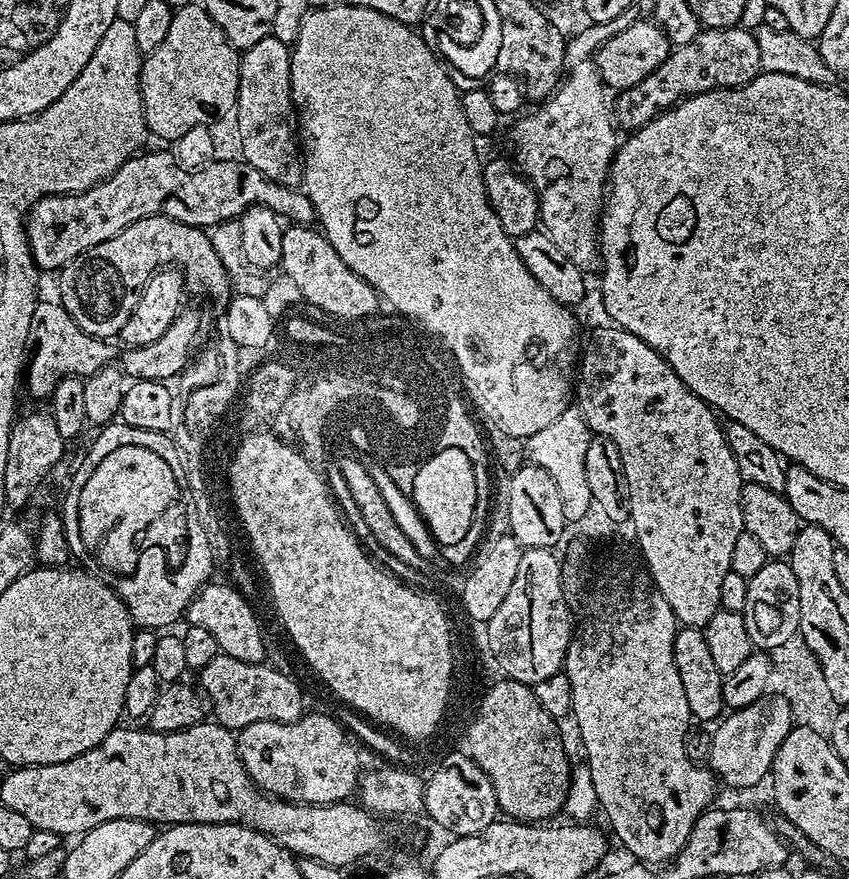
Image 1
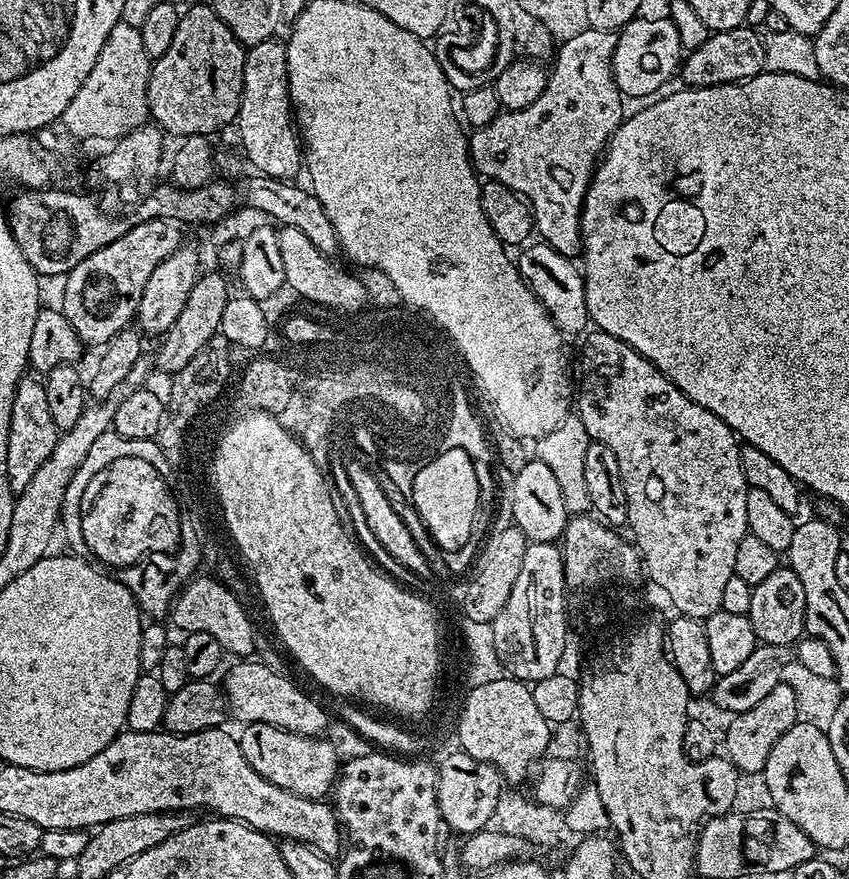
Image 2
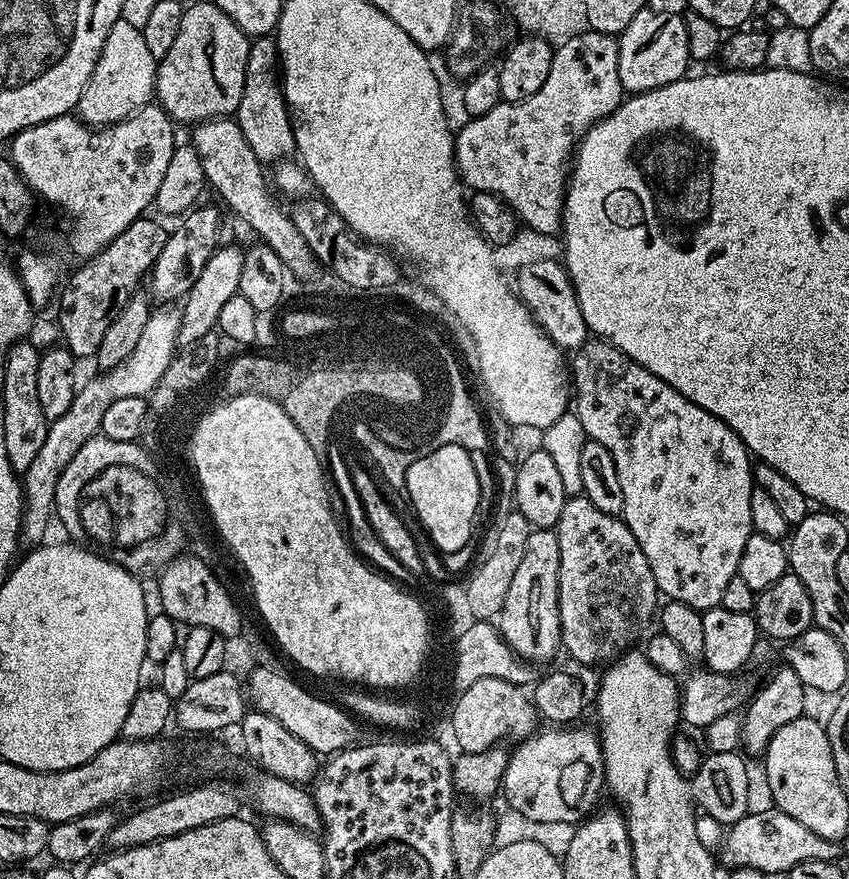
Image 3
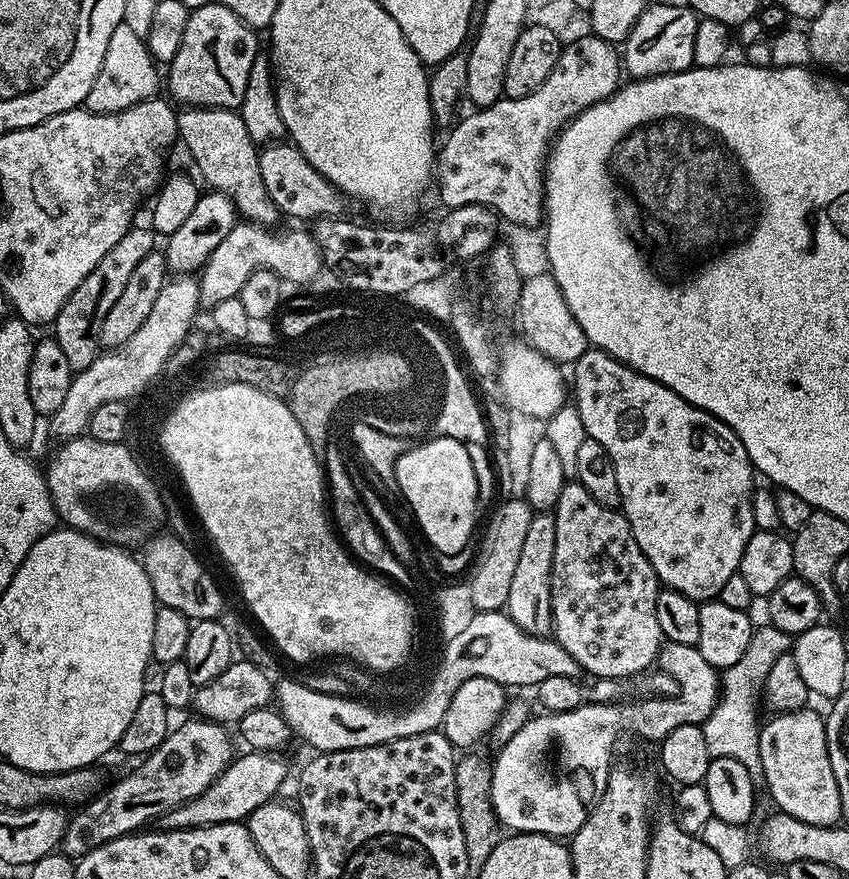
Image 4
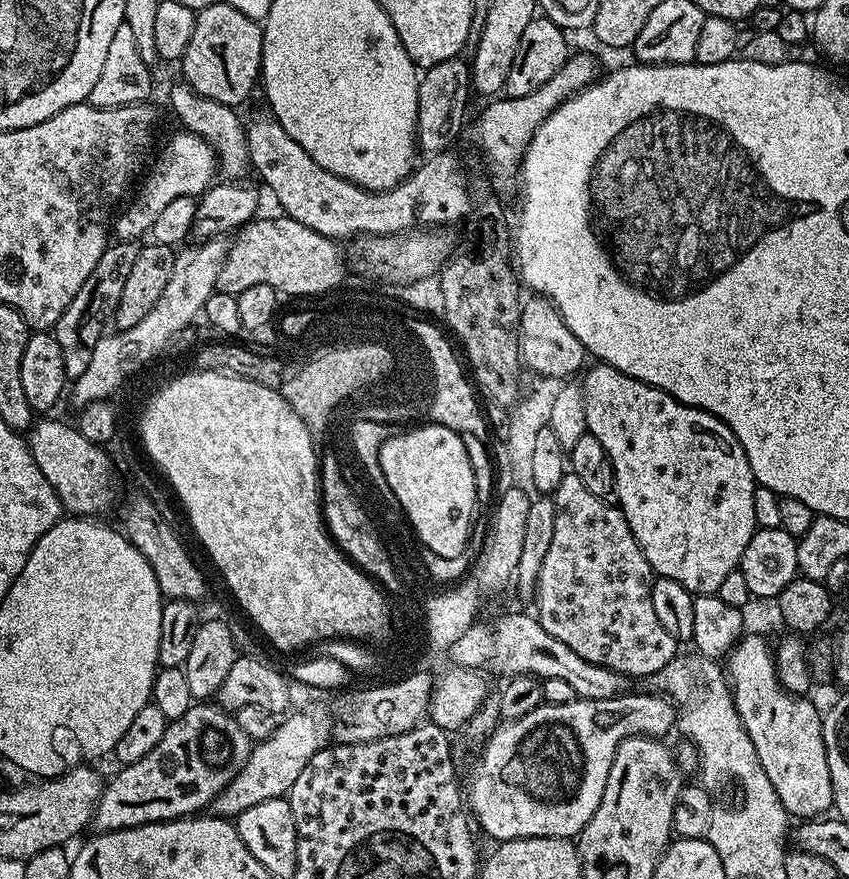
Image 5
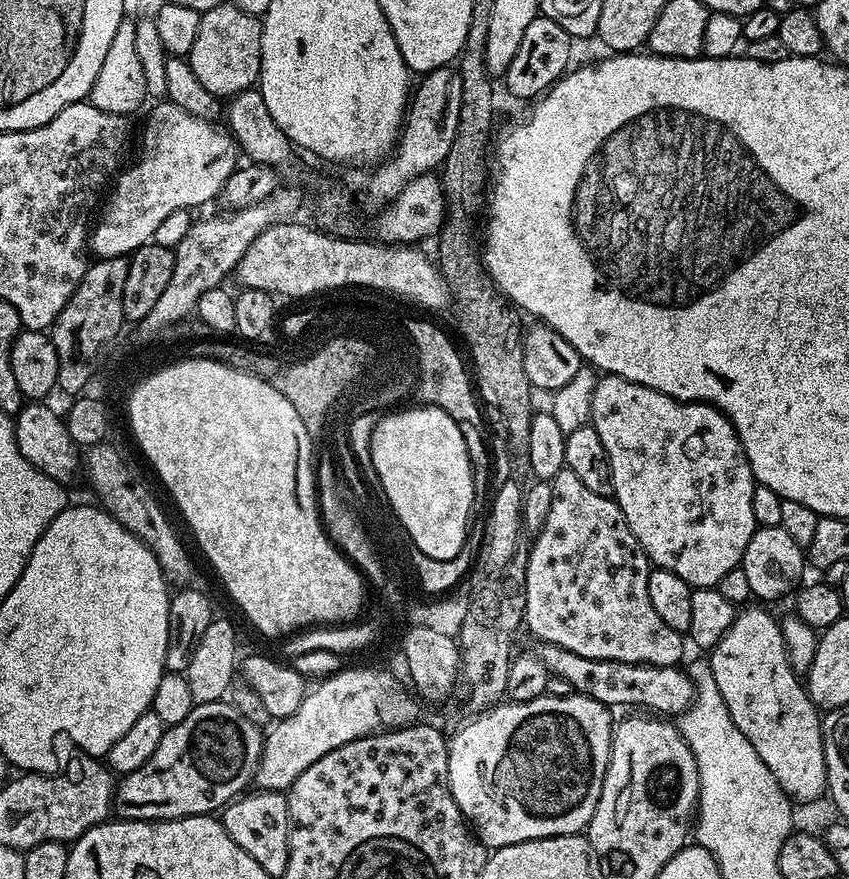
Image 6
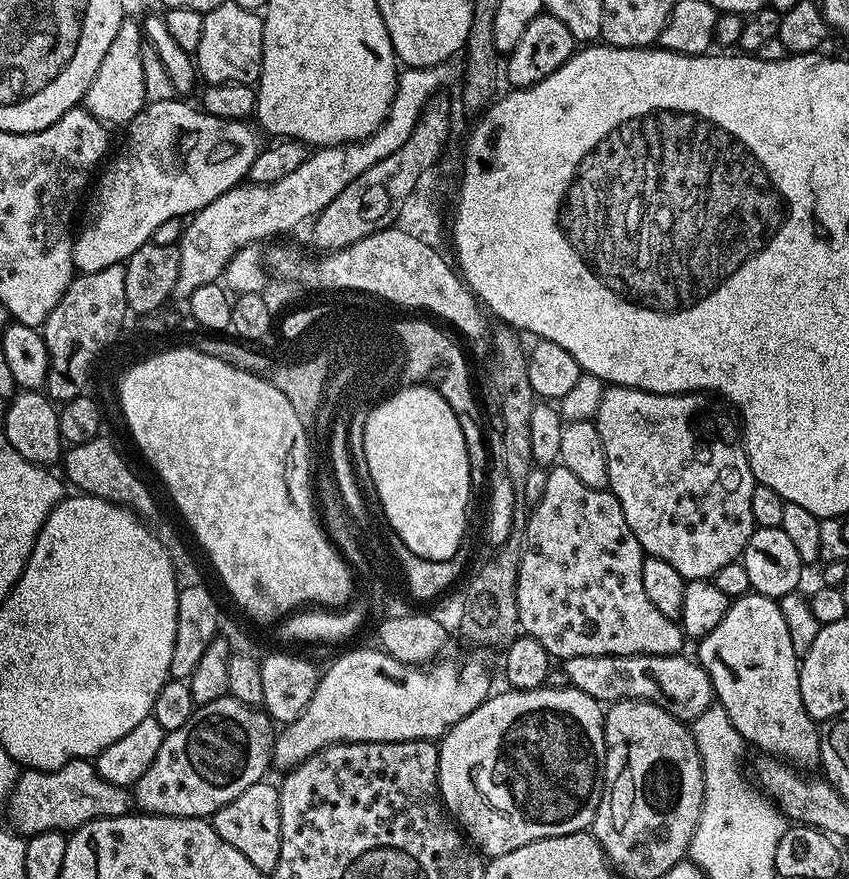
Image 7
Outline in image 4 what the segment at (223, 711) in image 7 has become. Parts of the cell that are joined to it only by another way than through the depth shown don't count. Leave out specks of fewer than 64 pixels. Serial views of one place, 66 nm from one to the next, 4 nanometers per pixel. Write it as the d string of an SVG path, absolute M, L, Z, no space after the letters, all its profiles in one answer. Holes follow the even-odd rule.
M191 718L171 729L168 737L139 761L133 772L96 793L68 819L62 843L63 855L79 858L114 838L131 836L170 810L198 798L225 772L234 759L229 729L213 720Z

